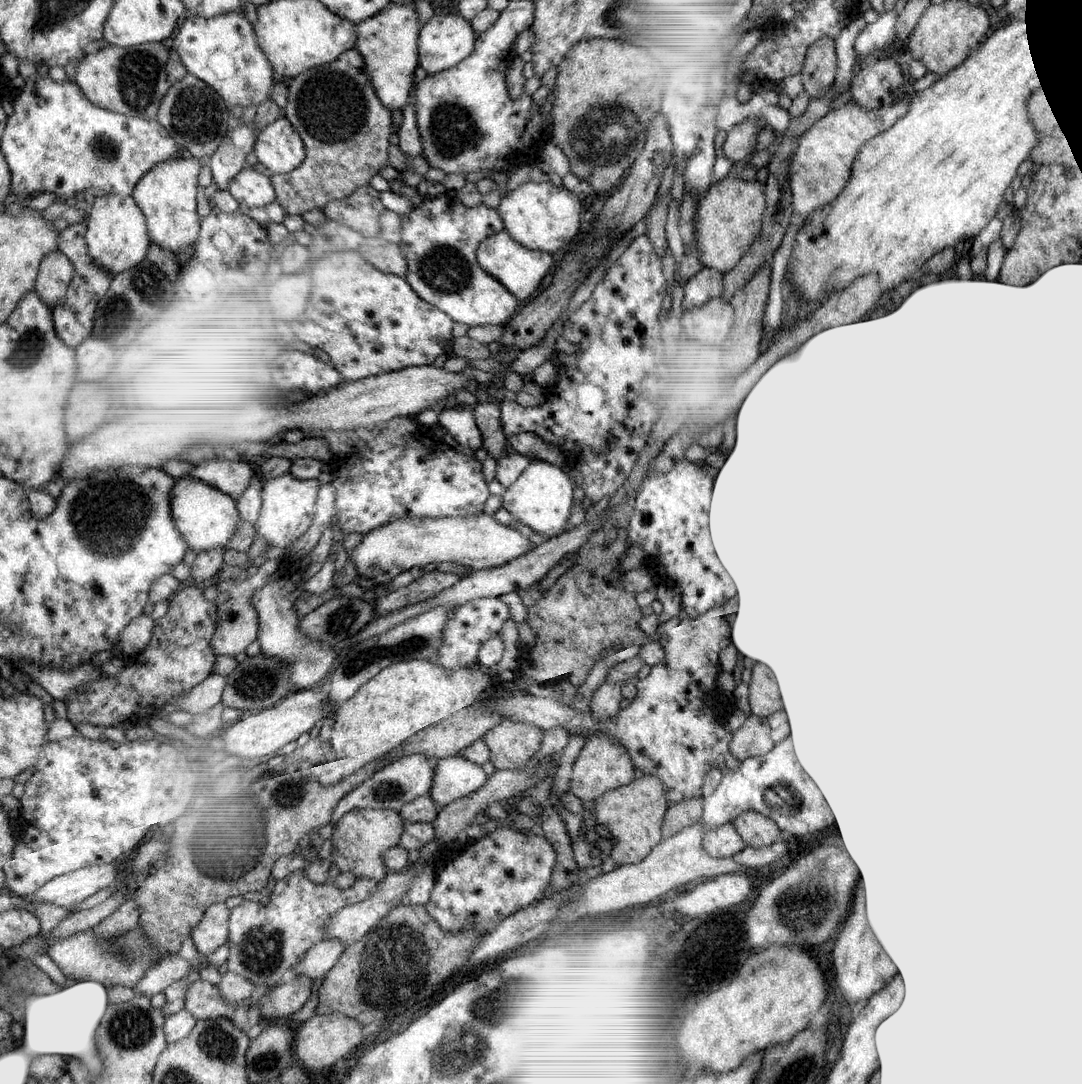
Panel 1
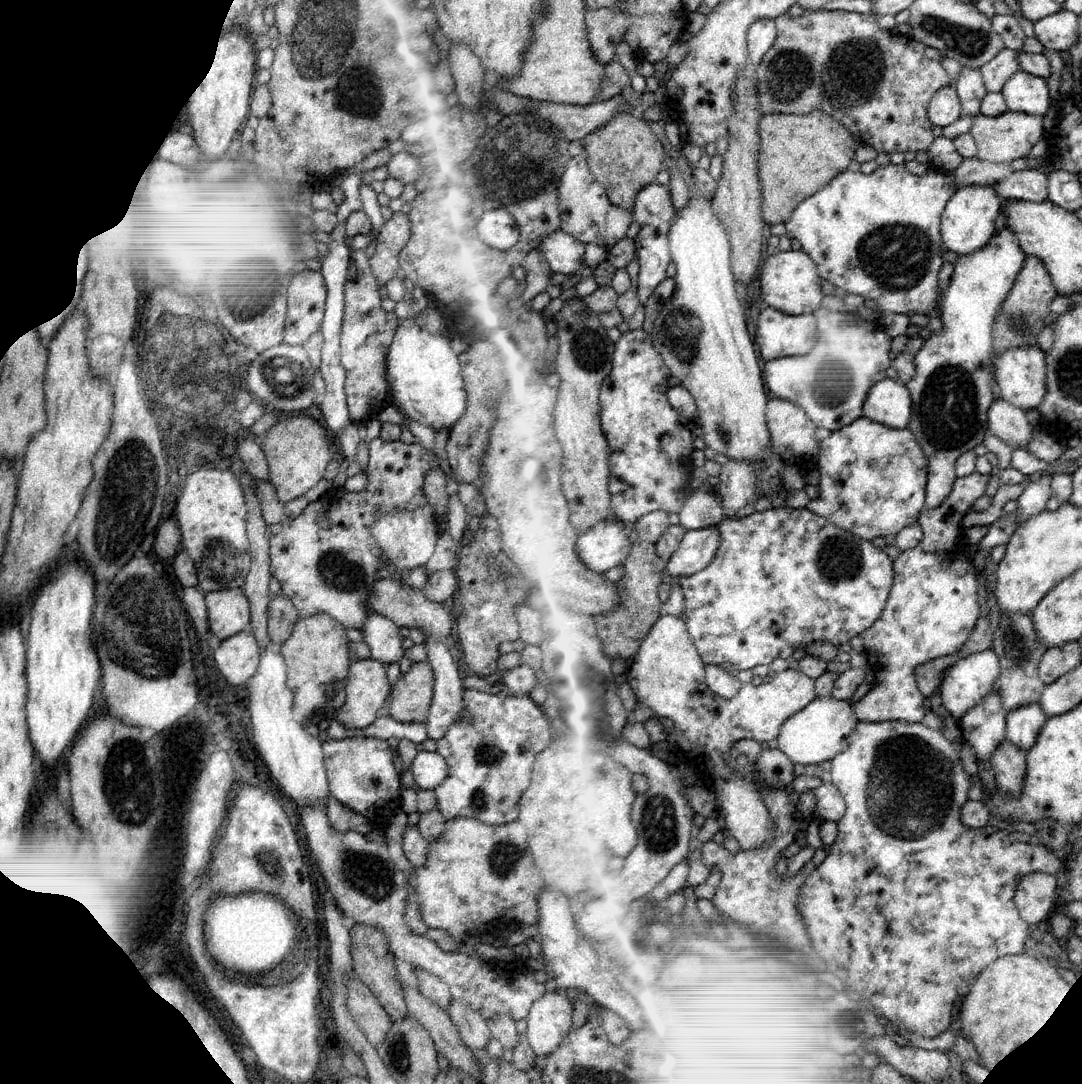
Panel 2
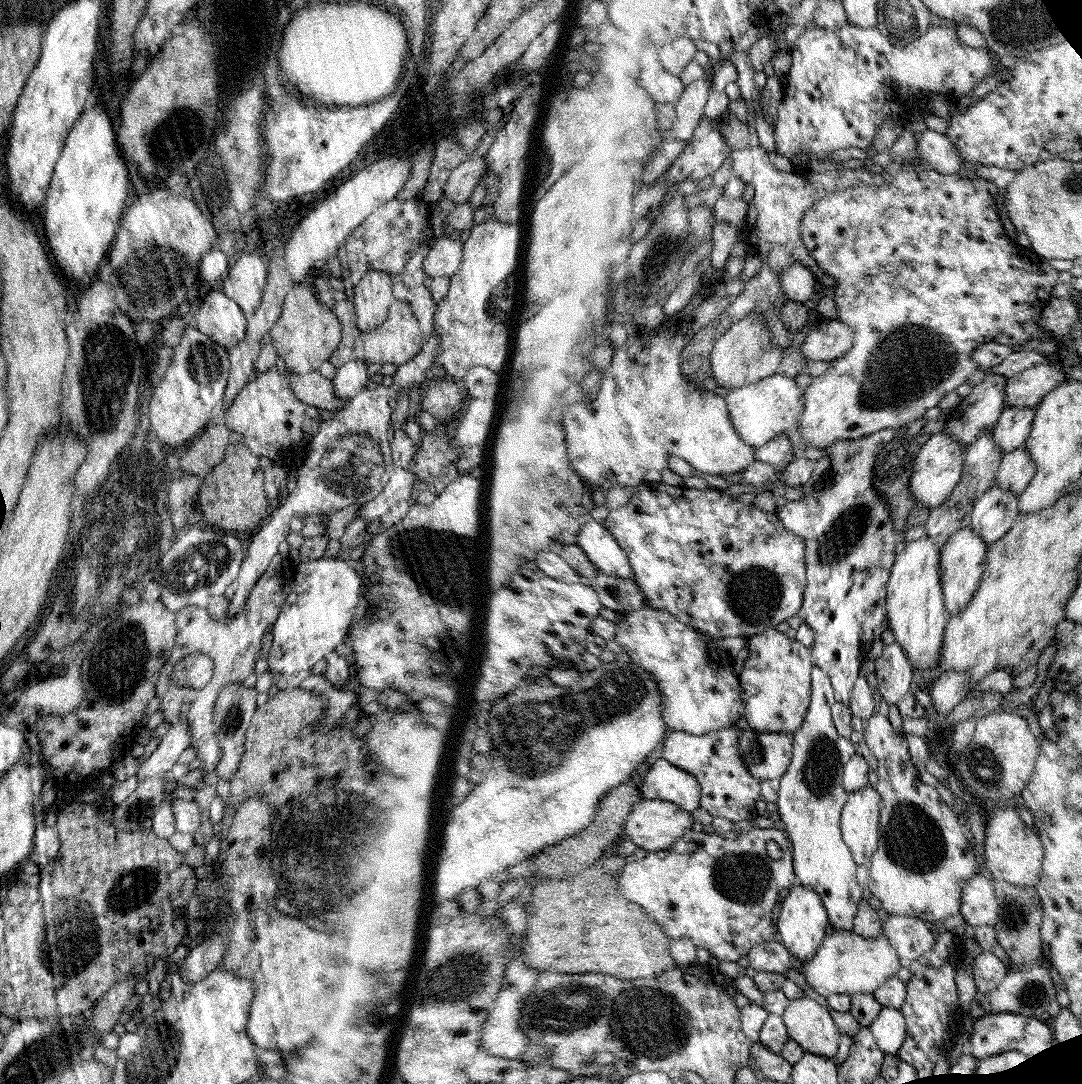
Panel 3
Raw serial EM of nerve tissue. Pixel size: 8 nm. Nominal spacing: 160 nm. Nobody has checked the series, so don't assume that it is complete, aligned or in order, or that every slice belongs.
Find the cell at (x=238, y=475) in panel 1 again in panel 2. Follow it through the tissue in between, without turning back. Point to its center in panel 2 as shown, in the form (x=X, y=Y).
(x=932, y=611)

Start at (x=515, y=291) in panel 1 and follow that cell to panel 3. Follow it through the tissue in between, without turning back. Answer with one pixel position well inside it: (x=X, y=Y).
(x=675, y=785)

